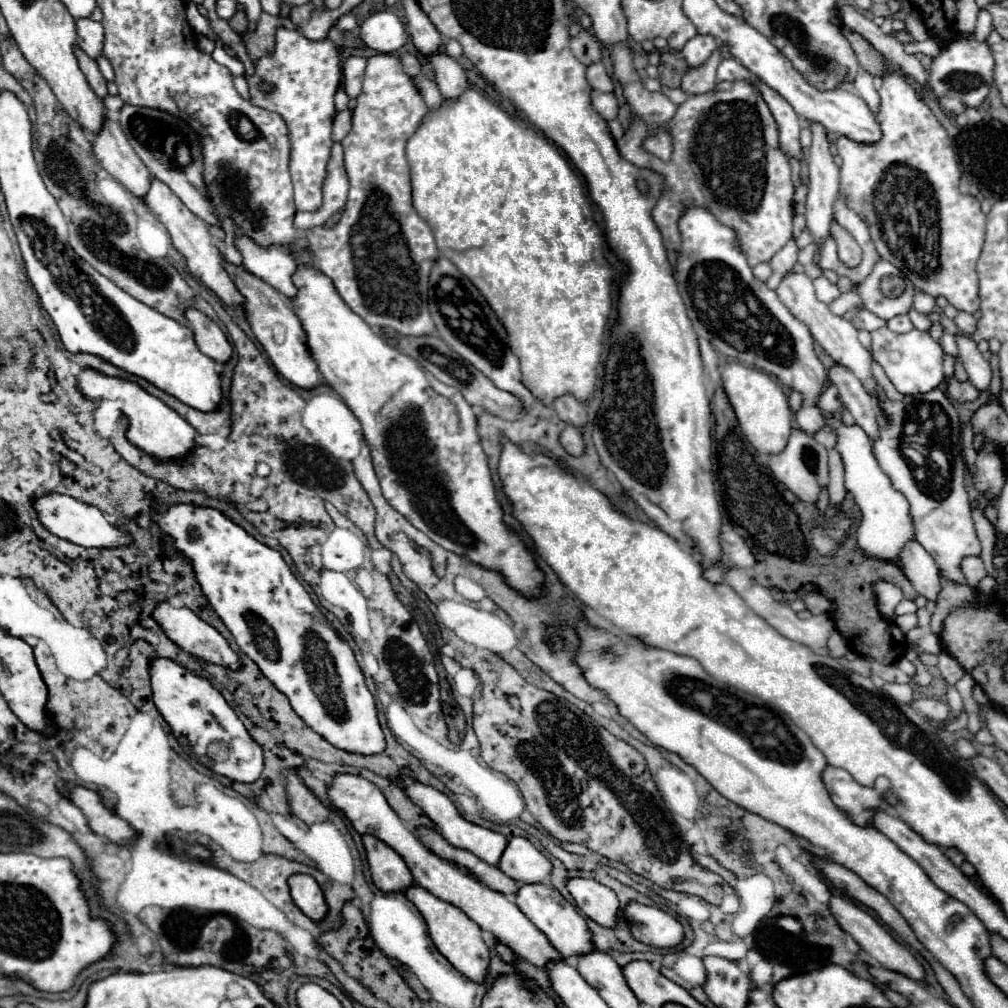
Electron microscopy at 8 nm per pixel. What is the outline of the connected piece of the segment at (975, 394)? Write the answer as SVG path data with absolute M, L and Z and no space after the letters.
M957 378L947 380L947 394L957 402L973 402L979 398L979 390L971 382L959 382Z

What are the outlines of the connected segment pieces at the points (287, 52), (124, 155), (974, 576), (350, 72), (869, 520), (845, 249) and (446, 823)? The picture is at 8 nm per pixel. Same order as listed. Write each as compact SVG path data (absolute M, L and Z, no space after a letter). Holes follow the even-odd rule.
M287 28L277 30L273 56L263 56L255 66L255 74L247 78L251 102L269 112L277 112L287 124L291 140L291 178L295 186L297 210L313 212L321 206L321 184L325 180L325 168L333 146L333 96L339 88L339 80L339 48L329 38L323 42L311 42L299 32ZM265 82L273 86L271 94L263 92Z
M109 116L105 118L101 130L93 136L91 150L113 178L117 178L129 190L135 190L137 198L145 196L145 188L149 188L151 174L125 140L125 134L121 132L117 120Z
M967 556L961 562L961 572L963 572L967 584L975 588L983 580L983 562L981 562L981 558L979 556Z
M349 56L343 64L343 88L349 98L357 98L361 92L361 80L365 72L365 58Z
M837 420L837 438L837 450L845 464L845 488L855 496L855 502L861 510L857 544L869 556L899 562L901 548L905 546L905 542L915 538L913 520L909 516L909 502L891 486L889 476L881 472L877 458L873 456L871 440L865 436L865 432L861 432L861 428L845 426L841 420Z
M831 220L831 236L833 240L837 242L837 254L839 254L839 260L847 266L847 268L855 268L861 264L861 258L863 258L863 252L859 248L859 244L855 242L855 238L841 226L837 224L835 220Z
M405 780L405 784L401 786L405 788L405 792L409 792L409 798L435 822L435 826L441 830L441 836L455 848L461 848L461 850L467 850L471 854L475 854L477 858L481 858L483 862L491 864L491 866L497 866L499 860L501 860L501 854L505 852L507 848L507 836L499 834L499 832L493 832L493 830L487 830L487 828L481 828L477 824L471 824L467 822L459 812L457 808L453 806L453 802L443 794L443 792L437 792L435 788L429 788L425 784L417 784L417 780Z

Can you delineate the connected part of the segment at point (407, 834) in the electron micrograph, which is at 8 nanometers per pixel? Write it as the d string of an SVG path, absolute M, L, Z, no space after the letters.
M337 774L327 786L327 796L331 804L349 818L349 822L359 834L377 836L379 840L391 846L407 862L417 886L425 888L427 892L431 892L433 896L449 904L457 904L457 908L461 908L483 932L493 934L495 940L511 948L517 956L529 960L539 968L545 968L549 962L563 960L563 956L551 946L547 936L517 908L517 904L511 898L493 892L491 888L485 888L485 884L473 880L467 872L453 868L453 864L445 864L445 860L437 860L437 856L433 856L433 852L429 852L429 848L425 848L425 844L417 840L417 834L411 828L407 828L403 820L389 808L385 796L373 782L353 774Z

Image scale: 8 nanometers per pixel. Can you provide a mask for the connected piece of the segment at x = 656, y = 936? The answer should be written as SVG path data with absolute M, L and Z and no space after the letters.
M631 902L623 908L623 918L629 922L635 940L655 948L673 948L683 942L683 926L671 914L655 908Z

